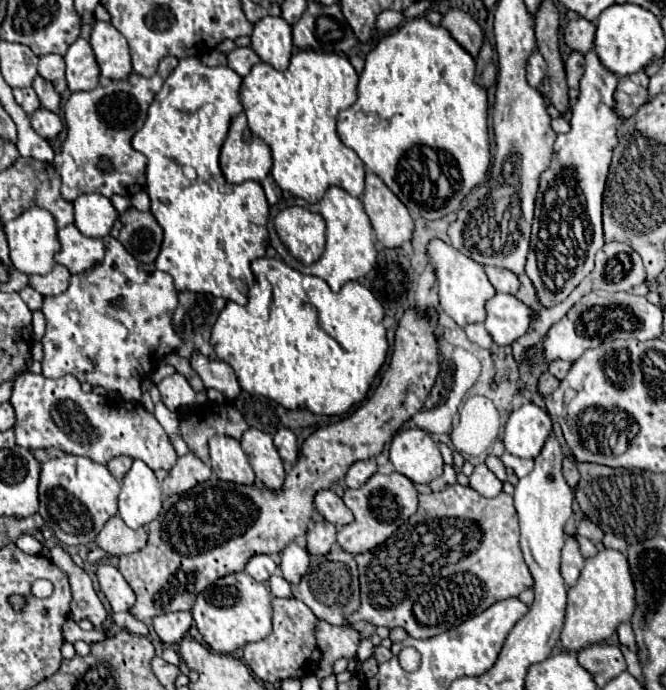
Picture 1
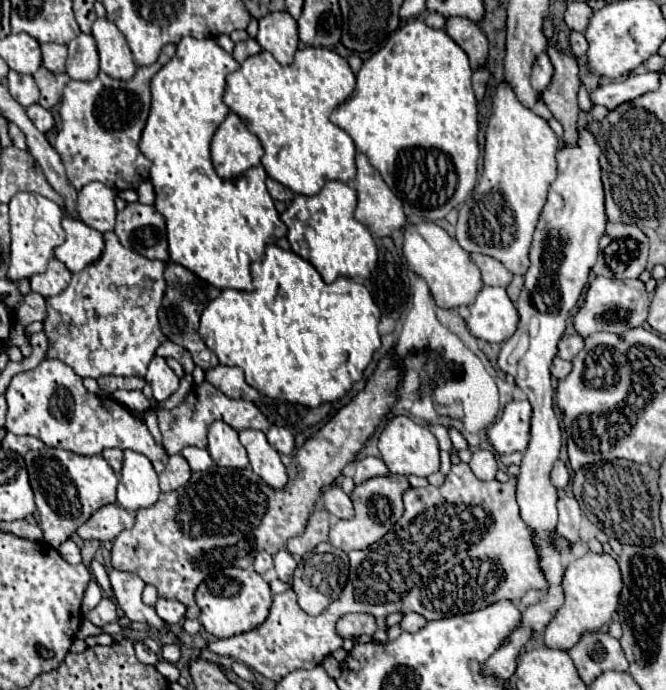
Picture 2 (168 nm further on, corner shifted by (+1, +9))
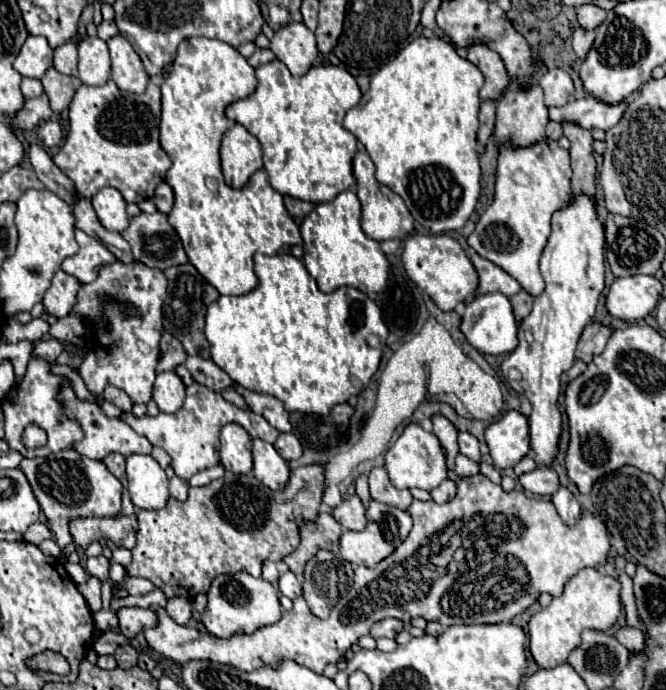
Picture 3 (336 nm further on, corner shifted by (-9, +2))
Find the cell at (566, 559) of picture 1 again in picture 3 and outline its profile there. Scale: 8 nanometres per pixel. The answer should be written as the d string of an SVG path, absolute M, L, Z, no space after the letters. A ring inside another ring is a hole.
M560 487L554 495L552 495L552 503L558 511L558 515L562 517L562 521L566 525L574 525L580 515L582 515L582 509L580 509L580 503L576 501L576 497L572 495L572 491L568 491L566 487Z

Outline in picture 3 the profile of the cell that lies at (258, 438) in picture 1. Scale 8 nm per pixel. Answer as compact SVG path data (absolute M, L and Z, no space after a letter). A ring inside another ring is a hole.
M254 439L254 475L270 489L282 491L290 479L290 467L280 453L266 441Z

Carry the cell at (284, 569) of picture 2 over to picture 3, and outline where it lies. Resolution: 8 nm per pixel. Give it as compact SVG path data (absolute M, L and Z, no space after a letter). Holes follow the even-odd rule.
M286 571L284 575L280 575L278 589L280 589L282 595L286 595L286 597L290 597L290 599L302 595L302 583L298 581L298 577L296 577L292 571Z

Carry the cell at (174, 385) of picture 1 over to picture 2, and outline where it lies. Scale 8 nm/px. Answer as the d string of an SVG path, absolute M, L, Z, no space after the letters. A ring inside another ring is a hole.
M154 356L154 358L150 360L150 364L148 364L146 382L148 382L150 388L152 388L154 400L156 400L156 402L164 402L164 400L168 400L168 398L178 390L180 378L178 378L178 376L174 374L174 370L166 364L164 358Z

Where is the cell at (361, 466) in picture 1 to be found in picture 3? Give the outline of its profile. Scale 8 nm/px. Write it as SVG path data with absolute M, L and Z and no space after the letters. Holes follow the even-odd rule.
M374 467L368 475L368 483L370 483L370 497L376 501L382 501L386 505L396 505L400 509L408 509L412 495L408 489L396 489L384 467Z

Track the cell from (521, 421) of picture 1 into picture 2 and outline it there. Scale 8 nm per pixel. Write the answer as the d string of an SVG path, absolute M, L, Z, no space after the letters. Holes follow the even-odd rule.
M528 400L508 402L502 416L488 428L488 440L498 454L524 452L528 446L528 424L532 408Z

